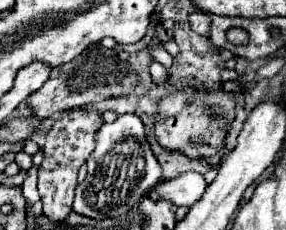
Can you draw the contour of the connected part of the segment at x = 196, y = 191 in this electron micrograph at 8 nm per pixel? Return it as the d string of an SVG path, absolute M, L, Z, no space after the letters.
M186 172L170 180L160 180L146 194L152 200L168 200L174 206L194 206L204 194L204 190L204 176L198 172Z

